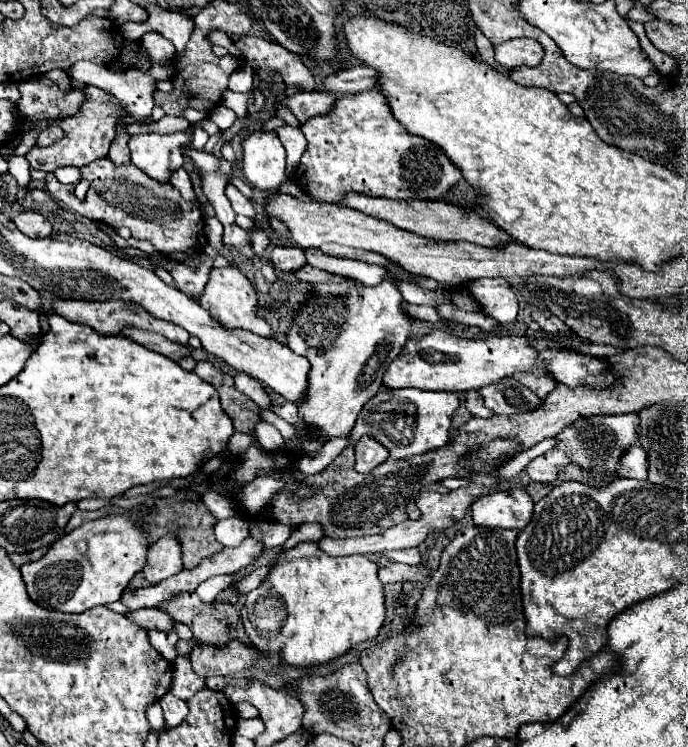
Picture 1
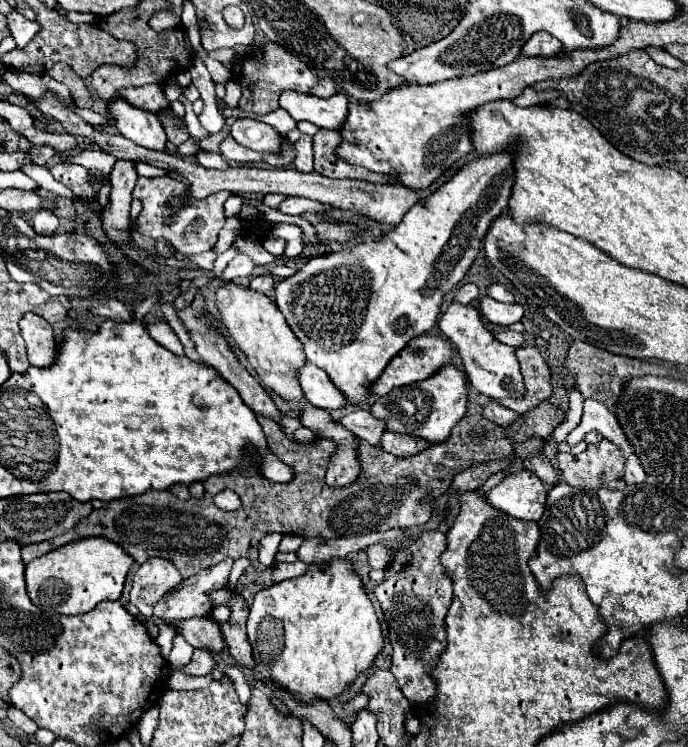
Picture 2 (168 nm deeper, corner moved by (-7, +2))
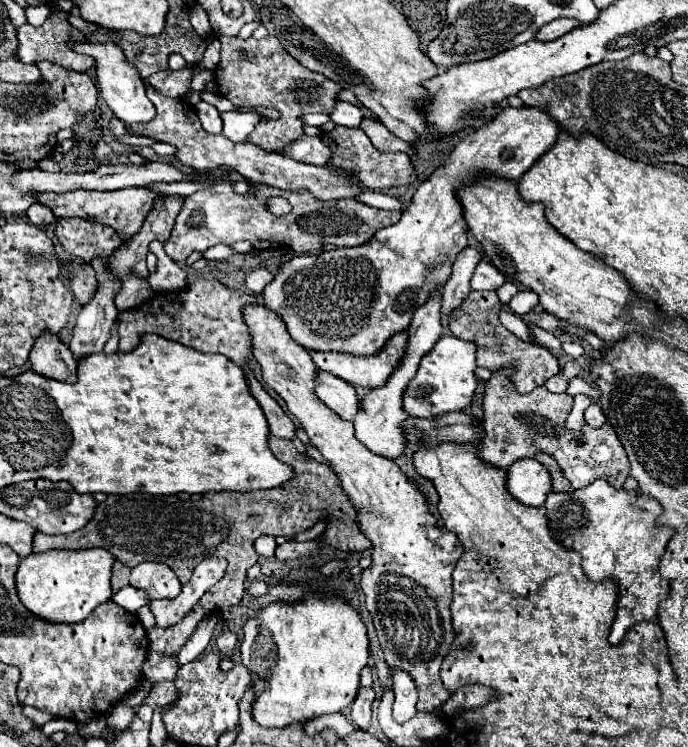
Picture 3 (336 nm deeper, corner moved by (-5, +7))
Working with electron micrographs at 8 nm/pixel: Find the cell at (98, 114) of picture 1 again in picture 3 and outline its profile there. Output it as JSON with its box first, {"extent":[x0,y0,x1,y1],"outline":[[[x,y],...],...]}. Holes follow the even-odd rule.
{"extent":[144,70,192,98],"outline":[[[164,70],[164,72],[152,74],[148,80],[144,80],[144,84],[148,82],[162,96],[180,98],[184,92],[190,90],[190,78],[192,78],[192,70],[178,70],[178,72]]]}

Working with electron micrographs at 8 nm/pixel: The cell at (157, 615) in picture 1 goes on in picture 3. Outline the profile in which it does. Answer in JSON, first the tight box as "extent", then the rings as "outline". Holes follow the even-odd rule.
{"extent":[216,630,238,656],"outline":[[[222,630],[222,632],[218,634],[218,638],[216,638],[216,646],[218,646],[220,652],[224,652],[224,654],[230,656],[232,650],[234,650],[234,646],[236,646],[236,640],[238,640],[238,636],[236,636],[234,632]]]}

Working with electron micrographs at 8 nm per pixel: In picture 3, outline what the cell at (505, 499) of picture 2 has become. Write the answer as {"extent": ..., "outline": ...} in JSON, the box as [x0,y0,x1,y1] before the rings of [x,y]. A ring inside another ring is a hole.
{"extent":[506,458,552,506],"outline":[[[522,458],[506,470],[506,490],[526,506],[542,506],[552,492],[548,470],[534,458]]]}

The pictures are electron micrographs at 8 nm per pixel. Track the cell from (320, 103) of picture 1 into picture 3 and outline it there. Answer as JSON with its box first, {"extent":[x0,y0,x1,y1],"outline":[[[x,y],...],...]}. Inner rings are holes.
{"extent":[330,100,362,128],"outline":[[[338,100],[336,102],[336,108],[332,110],[330,114],[330,120],[338,126],[348,126],[348,128],[358,128],[360,126],[360,120],[362,120],[362,112],[354,106],[354,104],[348,104],[348,102],[342,102]]]}

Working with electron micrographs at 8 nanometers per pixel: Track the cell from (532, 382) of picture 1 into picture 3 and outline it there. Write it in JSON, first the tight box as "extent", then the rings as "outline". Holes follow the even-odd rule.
{"extent":[480,368,630,488],"outline":[[[504,368],[504,372],[494,372],[486,382],[482,402],[486,436],[480,444],[480,460],[506,470],[520,458],[532,458],[536,452],[546,452],[558,462],[572,488],[584,488],[598,478],[608,480],[614,488],[622,488],[630,472],[624,446],[620,444],[614,428],[610,424],[596,430],[584,426],[582,444],[576,444],[572,434],[564,428],[564,420],[572,410],[574,398],[566,392],[552,394],[546,386],[534,388],[530,394],[520,394],[516,392],[516,384],[512,384],[512,372],[514,368]]]}

